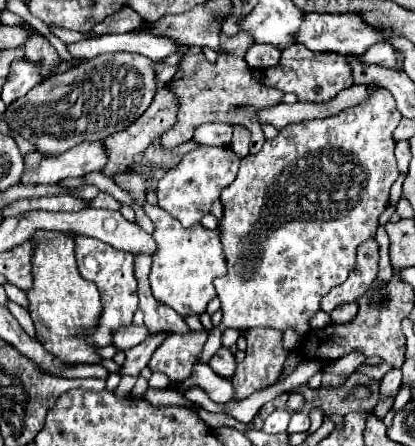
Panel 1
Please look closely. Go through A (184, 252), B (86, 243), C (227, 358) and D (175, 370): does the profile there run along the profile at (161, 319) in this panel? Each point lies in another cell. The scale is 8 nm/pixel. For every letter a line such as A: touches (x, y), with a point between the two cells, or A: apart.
A: touches (155, 297)
B: touches (136, 281)
C: apart
D: touches (179, 333)

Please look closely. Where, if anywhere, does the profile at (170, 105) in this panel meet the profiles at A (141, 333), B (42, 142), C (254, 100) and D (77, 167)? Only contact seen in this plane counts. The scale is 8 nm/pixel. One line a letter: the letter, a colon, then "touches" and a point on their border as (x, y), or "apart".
A: apart
B: touches (135, 119)
C: touches (176, 110)
D: touches (106, 154)

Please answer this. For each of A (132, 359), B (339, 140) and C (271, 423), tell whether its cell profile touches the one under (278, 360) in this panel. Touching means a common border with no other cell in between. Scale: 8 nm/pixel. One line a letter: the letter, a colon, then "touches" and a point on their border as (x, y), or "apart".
A: apart
B: touches (262, 327)
C: apart

